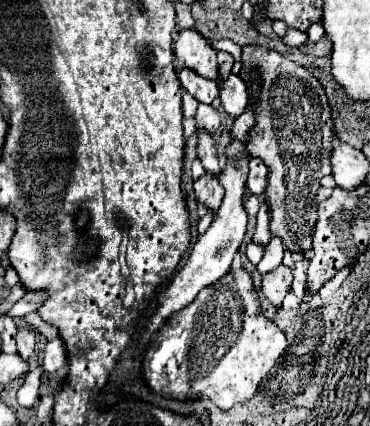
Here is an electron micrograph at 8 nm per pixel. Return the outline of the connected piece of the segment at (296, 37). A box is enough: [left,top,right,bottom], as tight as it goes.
[282,27,308,47]

